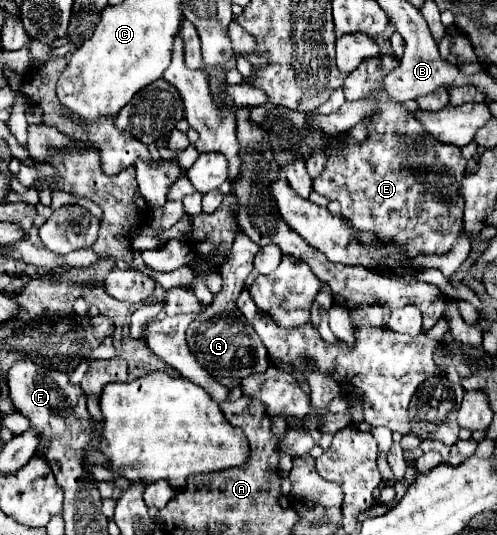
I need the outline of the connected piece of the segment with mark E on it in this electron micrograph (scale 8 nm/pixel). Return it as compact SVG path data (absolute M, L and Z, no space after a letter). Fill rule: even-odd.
M360 64L344 82L344 96L346 102L360 100L360 98L376 98L378 108L370 116L368 138L358 144L350 144L344 148L330 148L328 162L318 178L314 178L314 190L328 198L336 200L342 206L342 216L352 222L356 230L370 230L376 236L400 240L406 244L406 252L412 254L446 254L450 252L454 240L460 236L464 224L464 196L462 196L462 178L466 172L466 160L458 146L442 144L434 140L422 124L416 120L412 112L408 112L402 104L392 102L390 96L382 94L382 80L390 70L382 70L378 64ZM428 152L428 162L420 162L414 154Z

